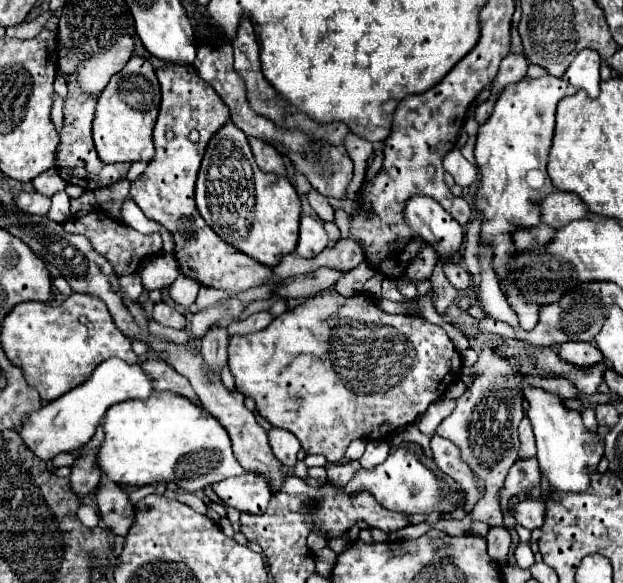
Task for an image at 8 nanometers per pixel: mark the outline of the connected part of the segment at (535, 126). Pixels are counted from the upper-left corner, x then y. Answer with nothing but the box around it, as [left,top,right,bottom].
[475,75,577,331]

